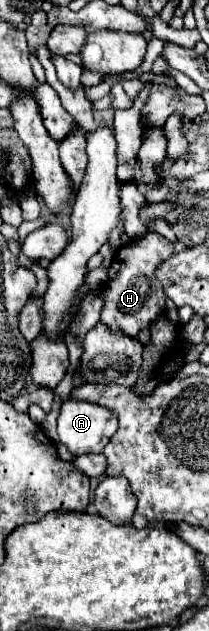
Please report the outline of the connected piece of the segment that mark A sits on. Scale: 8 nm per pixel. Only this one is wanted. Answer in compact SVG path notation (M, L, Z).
M67 399L61 407L57 423L59 441L75 455L101 453L115 431L115 413L107 411L105 407L75 399Z

